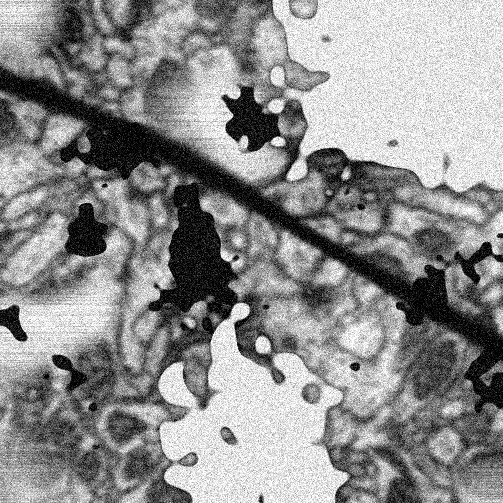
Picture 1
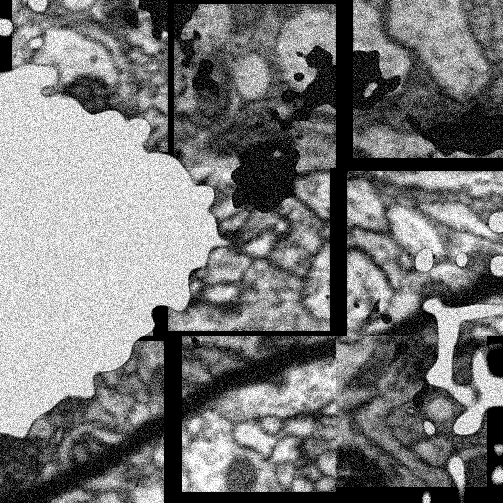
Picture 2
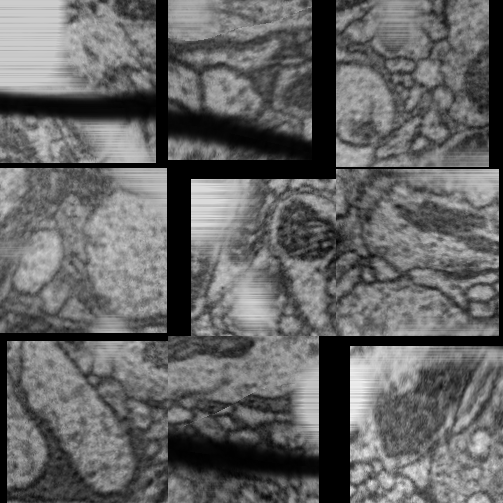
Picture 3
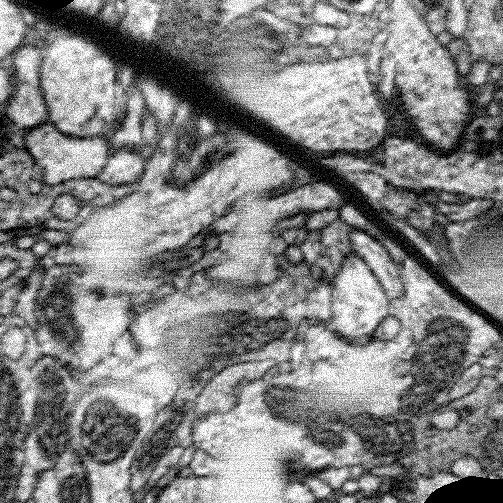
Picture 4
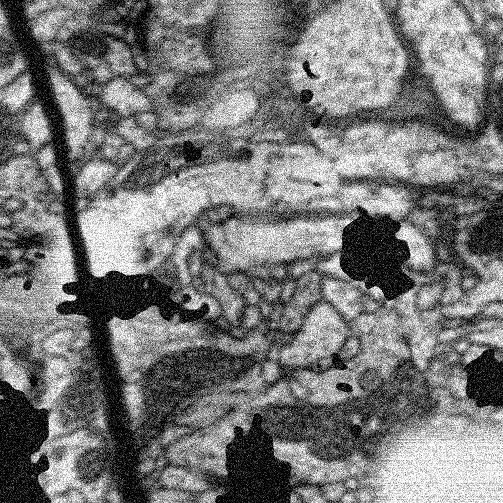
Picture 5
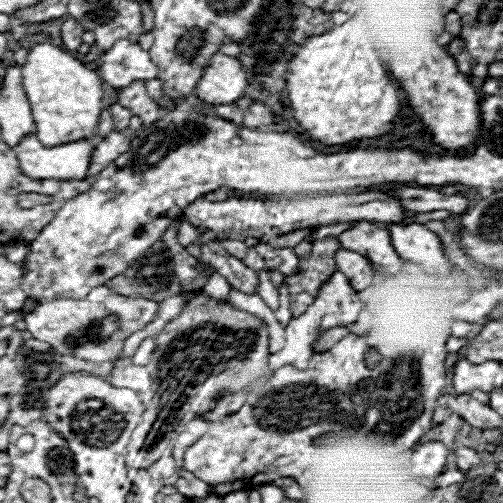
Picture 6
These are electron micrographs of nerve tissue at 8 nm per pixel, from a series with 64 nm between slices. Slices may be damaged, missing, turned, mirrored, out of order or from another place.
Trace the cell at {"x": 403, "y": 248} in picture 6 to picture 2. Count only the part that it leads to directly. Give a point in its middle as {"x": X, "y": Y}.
{"x": 415, "y": 235}

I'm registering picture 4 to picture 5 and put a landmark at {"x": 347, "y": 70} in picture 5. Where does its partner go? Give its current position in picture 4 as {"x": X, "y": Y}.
{"x": 329, "y": 122}

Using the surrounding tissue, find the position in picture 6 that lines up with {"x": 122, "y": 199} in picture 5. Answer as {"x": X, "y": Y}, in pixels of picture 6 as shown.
{"x": 126, "y": 179}

